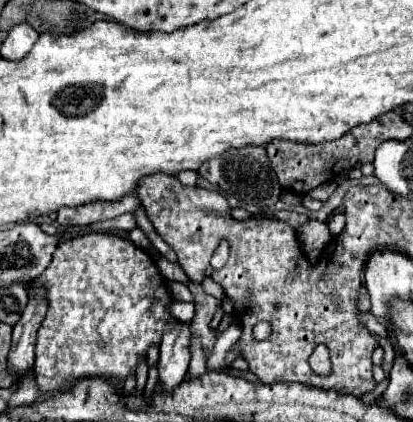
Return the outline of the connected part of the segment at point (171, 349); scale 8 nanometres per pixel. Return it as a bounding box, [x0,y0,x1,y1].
[159,323,189,393]

